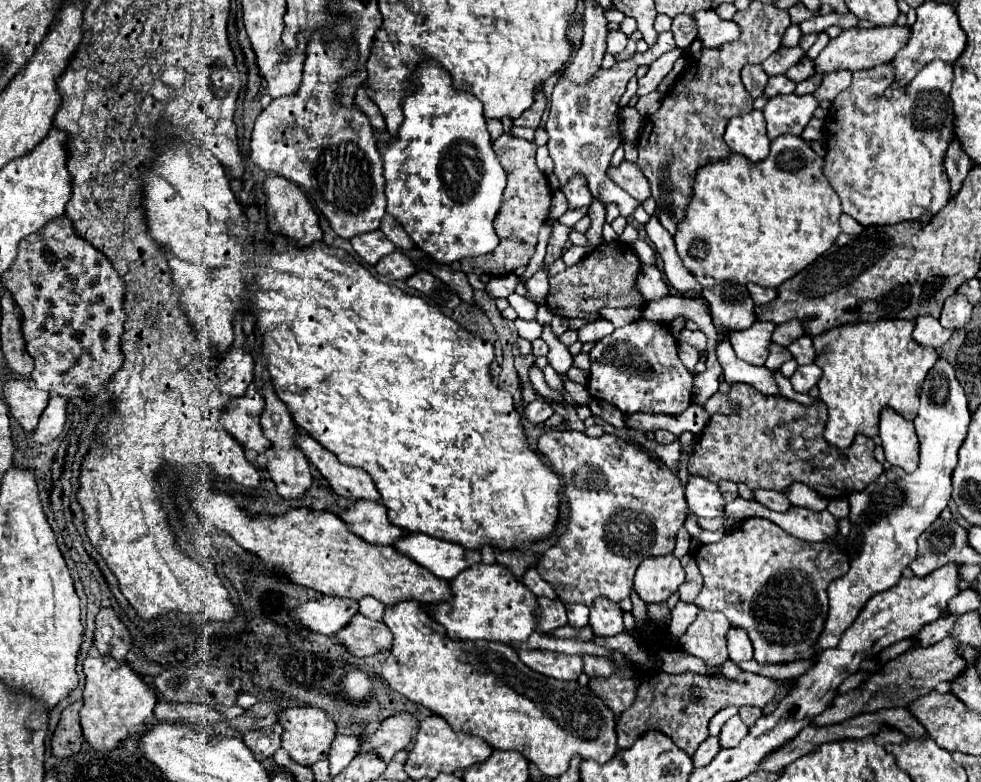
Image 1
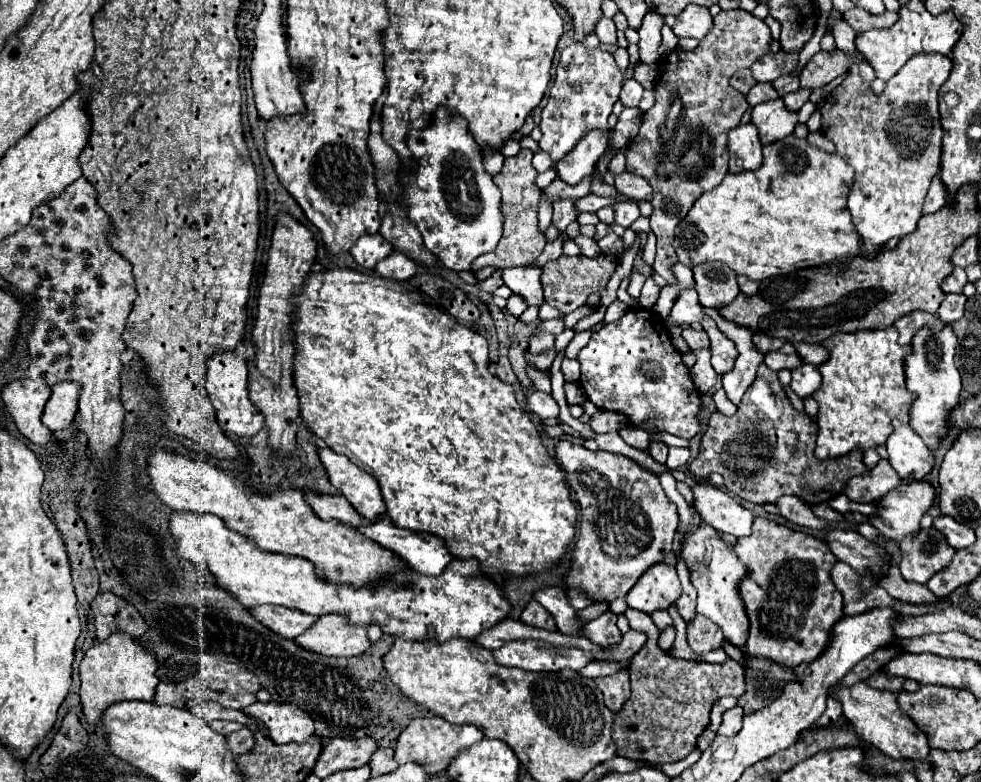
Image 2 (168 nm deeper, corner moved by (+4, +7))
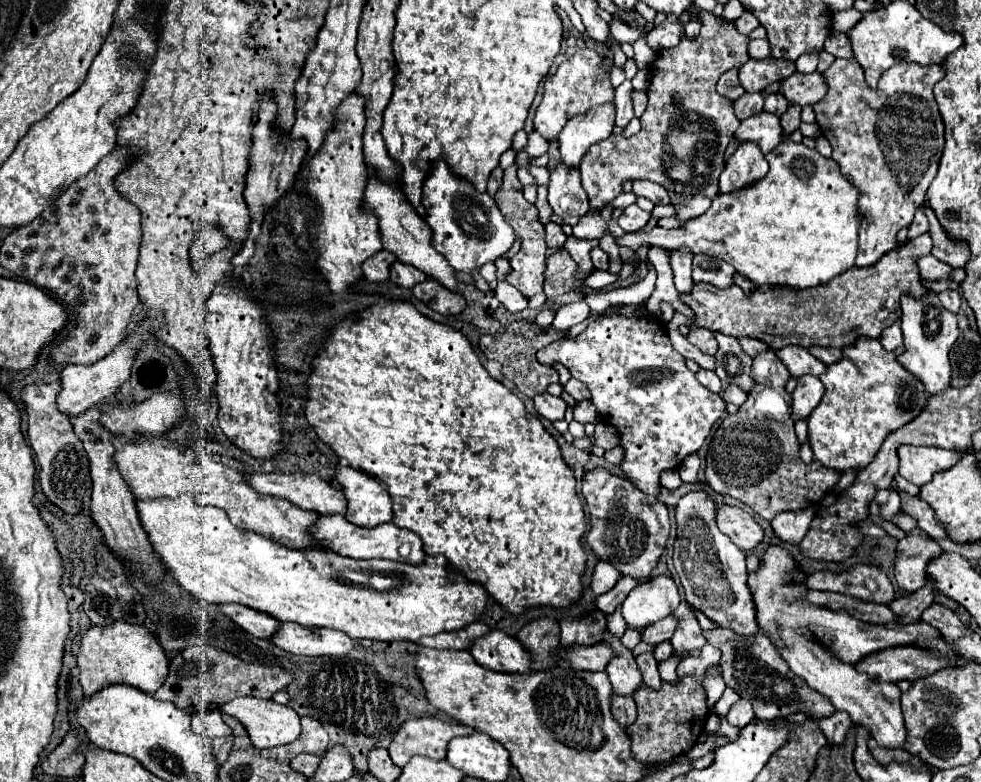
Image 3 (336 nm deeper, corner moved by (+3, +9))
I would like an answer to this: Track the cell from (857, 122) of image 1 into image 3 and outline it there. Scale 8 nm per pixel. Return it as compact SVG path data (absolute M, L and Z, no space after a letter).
M835 59L835 63L823 73L825 79L827 79L827 95L825 95L825 99L821 99L821 103L815 103L815 105L813 105L815 115L817 115L817 123L819 123L821 131L823 131L823 135L829 139L831 147L833 147L833 155L831 155L831 157L841 165L841 171L845 171L845 173L851 177L853 185L859 187L859 199L857 199L857 207L859 207L859 253L857 253L857 261L855 261L857 267L873 265L873 263L879 261L887 251L891 251L893 247L897 247L895 235L897 235L899 229L911 225L917 207L925 203L927 187L931 185L931 181L933 181L935 175L937 175L939 159L941 159L943 145L945 145L945 139L943 139L943 119L941 119L941 115L939 115L939 109L937 109L937 103L935 103L935 97L933 97L933 85L945 77L943 65L933 63L933 65L929 65L929 67L919 67L917 63L901 63L901 67L905 69L905 73L901 73L901 79L899 79L901 83L897 85L897 77L895 77L895 79L893 79L893 89L887 91L887 93L883 93L883 91L879 91L879 89L877 89L877 91L869 89L869 85L867 85L867 81L865 81L865 75L863 75L863 71L861 71L861 67L859 67L859 63L857 63L855 59Z

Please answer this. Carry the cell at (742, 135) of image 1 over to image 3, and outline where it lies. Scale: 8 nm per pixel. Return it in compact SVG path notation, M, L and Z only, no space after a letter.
M741 143L737 151L727 159L727 165L721 173L719 191L729 193L741 187L755 183L757 179L765 177L769 171L767 161L757 147L757 143Z

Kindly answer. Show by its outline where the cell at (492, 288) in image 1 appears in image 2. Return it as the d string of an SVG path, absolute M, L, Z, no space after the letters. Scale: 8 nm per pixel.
M558 235L554 241L550 241L550 243L546 243L546 247L544 247L544 251L542 251L542 255L538 257L538 261L534 263L534 265L546 265L548 261L552 261L552 259L558 259L560 255L562 255L562 245L564 245L564 237L562 235Z

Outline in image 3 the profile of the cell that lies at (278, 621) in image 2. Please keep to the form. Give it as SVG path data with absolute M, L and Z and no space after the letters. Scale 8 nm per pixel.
M221 605L219 609L227 613L237 625L241 625L253 637L269 639L269 635L273 635L273 629L277 629L277 619L269 619L269 615L261 615L259 611L253 611L249 607Z

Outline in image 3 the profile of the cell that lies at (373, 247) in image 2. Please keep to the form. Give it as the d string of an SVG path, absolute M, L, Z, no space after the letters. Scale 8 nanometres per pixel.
M381 249L377 255L371 255L363 263L363 275L369 281L387 281L389 279L389 267L397 257L385 249Z

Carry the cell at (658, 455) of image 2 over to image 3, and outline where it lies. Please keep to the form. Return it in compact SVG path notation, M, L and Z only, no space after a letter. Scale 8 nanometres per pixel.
M667 469L661 473L661 485L669 485L669 487L679 487L681 485L681 477L677 469Z

